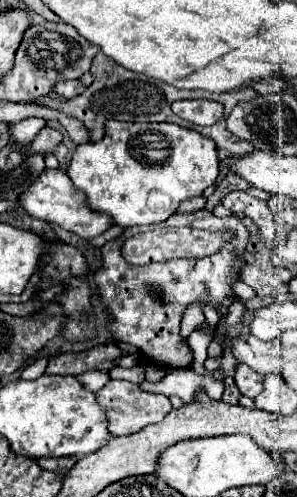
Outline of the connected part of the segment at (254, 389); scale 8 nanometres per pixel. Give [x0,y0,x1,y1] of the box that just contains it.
[235,364,263,398]

